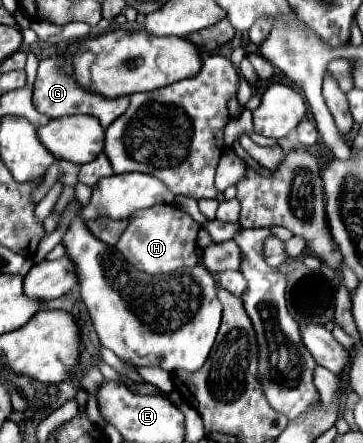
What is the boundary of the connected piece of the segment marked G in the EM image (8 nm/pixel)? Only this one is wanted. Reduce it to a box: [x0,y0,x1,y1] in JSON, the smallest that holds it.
[34,56,130,128]

